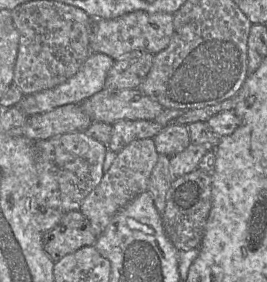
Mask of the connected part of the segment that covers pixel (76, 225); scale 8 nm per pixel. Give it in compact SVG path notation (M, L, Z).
M79 210L64 213L60 222L42 236L43 248L54 262L84 246L94 246L97 238Z

